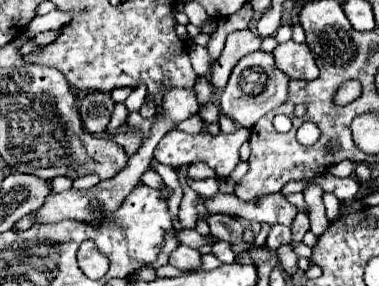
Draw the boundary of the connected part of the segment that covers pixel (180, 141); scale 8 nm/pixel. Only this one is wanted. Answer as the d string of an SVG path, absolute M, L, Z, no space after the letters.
M238 128L236 132L232 132L232 134L224 134L224 132L220 132L220 134L216 134L216 136L212 136L212 134L208 134L208 132L200 132L200 134L188 134L188 132L182 132L182 130L172 130L166 138L162 138L160 140L160 144L156 146L156 150L154 150L154 158L158 160L158 162L162 162L162 164L166 164L166 166L172 166L172 168L178 168L178 166L182 166L182 164L190 164L196 162L206 162L214 172L216 172L216 176L218 178L226 178L232 170L234 170L234 166L238 164L238 150L240 150L240 146L246 142L250 138L250 130L246 130L246 128Z

